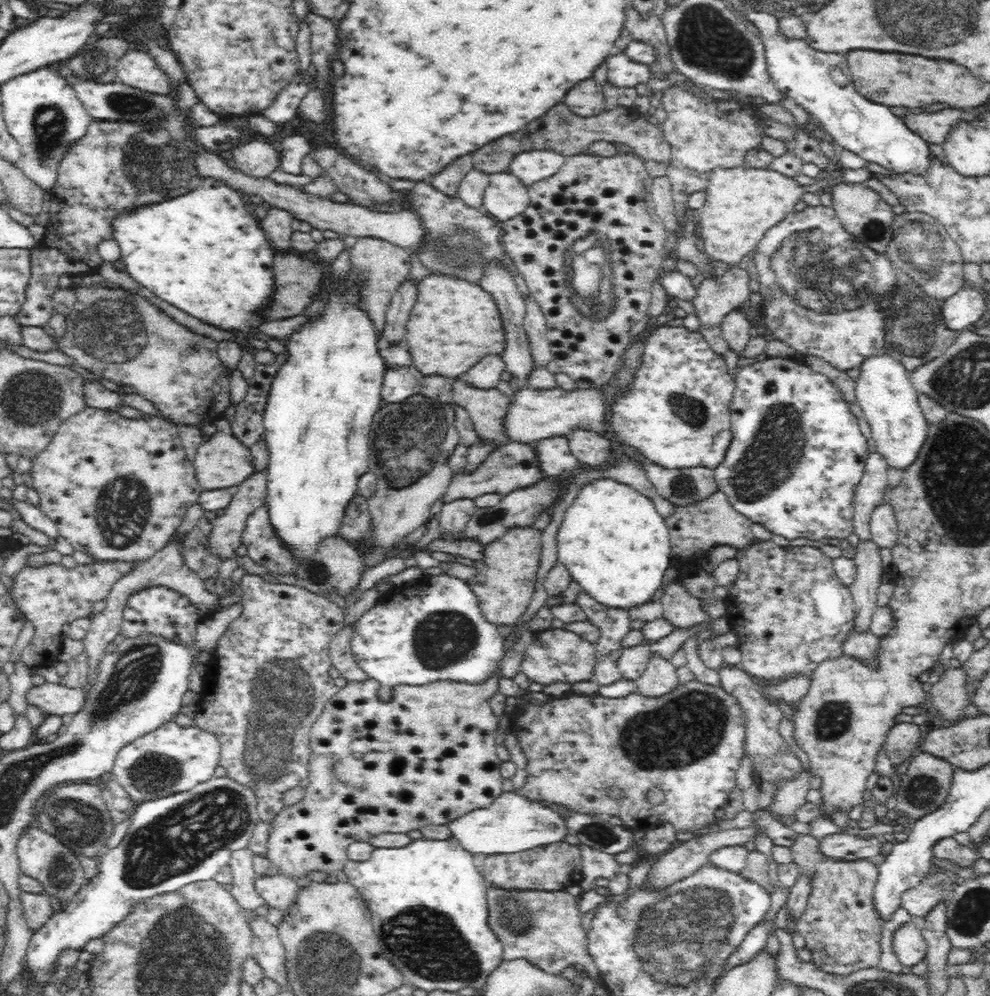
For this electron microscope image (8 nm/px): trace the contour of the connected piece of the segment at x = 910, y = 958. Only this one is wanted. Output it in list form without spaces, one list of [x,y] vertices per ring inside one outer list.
[[[910,922],[903,923],[892,936],[893,952],[904,966],[914,966],[927,956],[927,944],[920,928]]]

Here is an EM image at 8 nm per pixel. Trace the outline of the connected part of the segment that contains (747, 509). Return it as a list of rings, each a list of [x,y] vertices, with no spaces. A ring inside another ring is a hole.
[[[761,357],[760,361],[739,368],[735,378],[735,391],[731,402],[731,443],[729,444],[724,460],[714,470],[715,479],[718,488],[724,494],[730,504],[746,518],[753,523],[759,523],[766,527],[770,532],[784,536],[788,540],[794,538],[808,538],[810,540],[820,540],[827,537],[828,539],[843,539],[853,533],[852,522],[852,492],[854,484],[860,482],[865,470],[865,460],[868,458],[868,445],[871,443],[860,431],[857,423],[857,417],[852,414],[849,407],[849,401],[844,400],[842,393],[836,389],[836,385],[829,381],[826,376],[814,372],[805,364],[796,363],[792,358],[786,357]]]

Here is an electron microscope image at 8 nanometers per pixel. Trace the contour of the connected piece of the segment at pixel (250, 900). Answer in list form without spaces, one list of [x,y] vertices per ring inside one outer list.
[[[249,847],[242,850],[234,850],[230,854],[227,869],[232,875],[230,893],[237,903],[243,908],[243,912],[253,912],[258,906],[264,906],[265,900],[254,888],[254,878],[257,874],[252,869],[252,857],[254,852]]]

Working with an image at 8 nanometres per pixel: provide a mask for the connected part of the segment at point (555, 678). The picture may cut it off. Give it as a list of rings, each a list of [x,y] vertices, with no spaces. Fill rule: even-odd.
[[[549,628],[536,633],[533,642],[526,647],[521,671],[530,682],[534,681],[541,685],[563,682],[572,685],[592,680],[596,662],[597,653],[590,641],[567,629]]]

